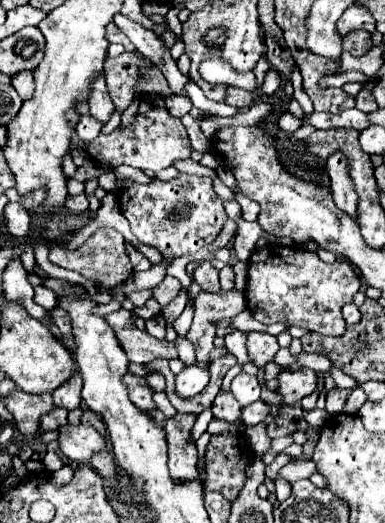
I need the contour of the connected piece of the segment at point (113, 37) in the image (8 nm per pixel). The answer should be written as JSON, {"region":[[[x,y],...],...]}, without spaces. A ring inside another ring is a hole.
{"region":[[[111,23],[111,25],[109,25],[107,41],[109,41],[109,43],[121,43],[125,49],[127,49],[127,45],[131,45],[131,41],[127,39],[127,35],[125,35],[125,33],[119,33],[119,27],[117,27],[115,23]]]}

